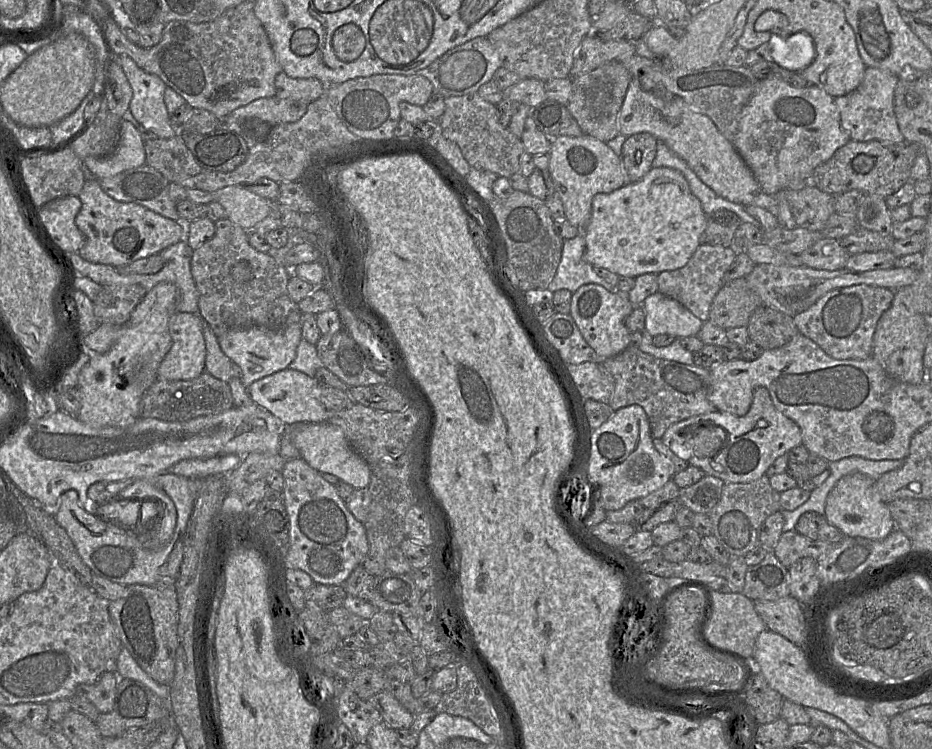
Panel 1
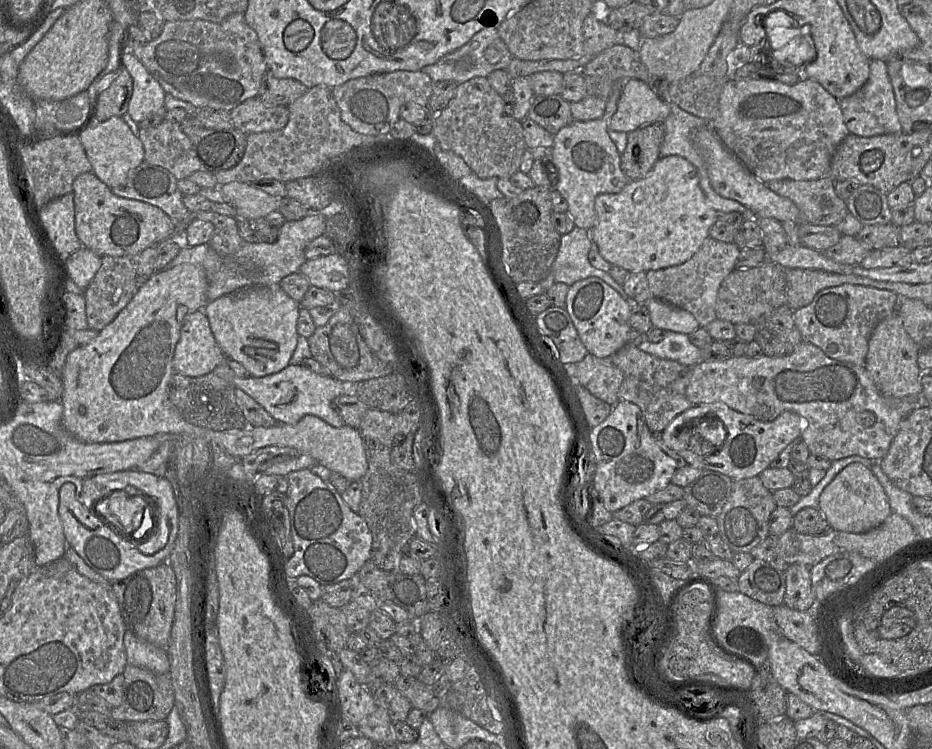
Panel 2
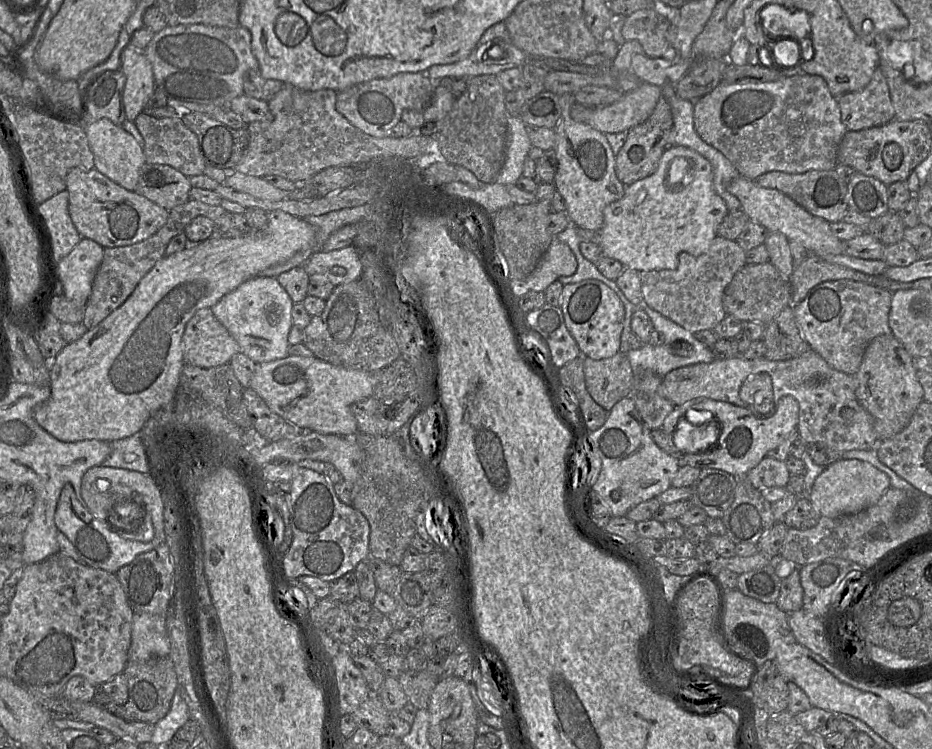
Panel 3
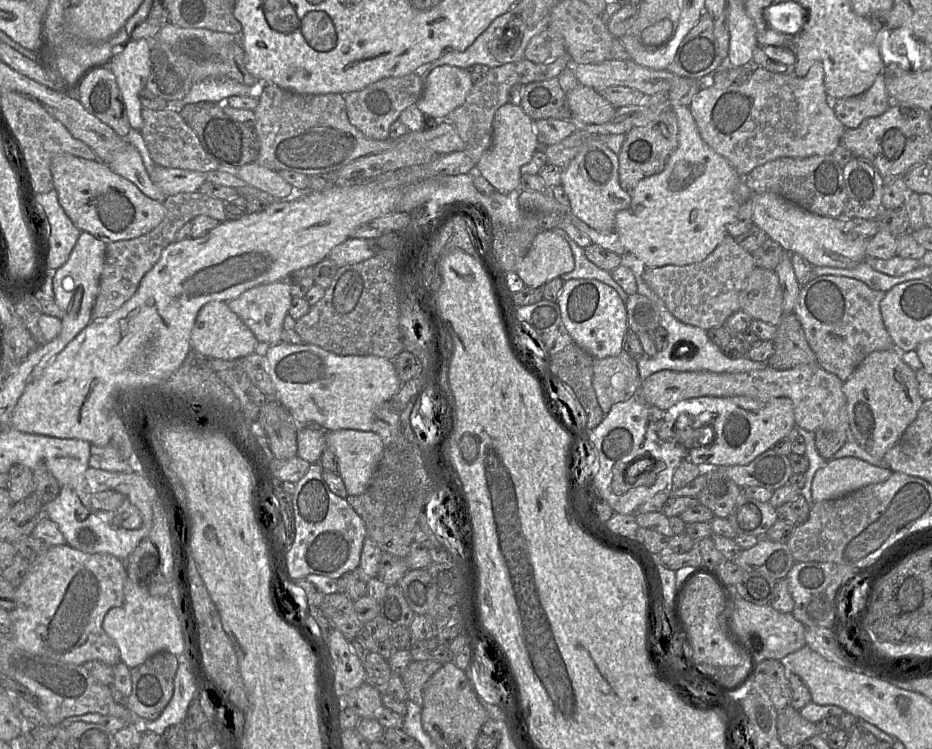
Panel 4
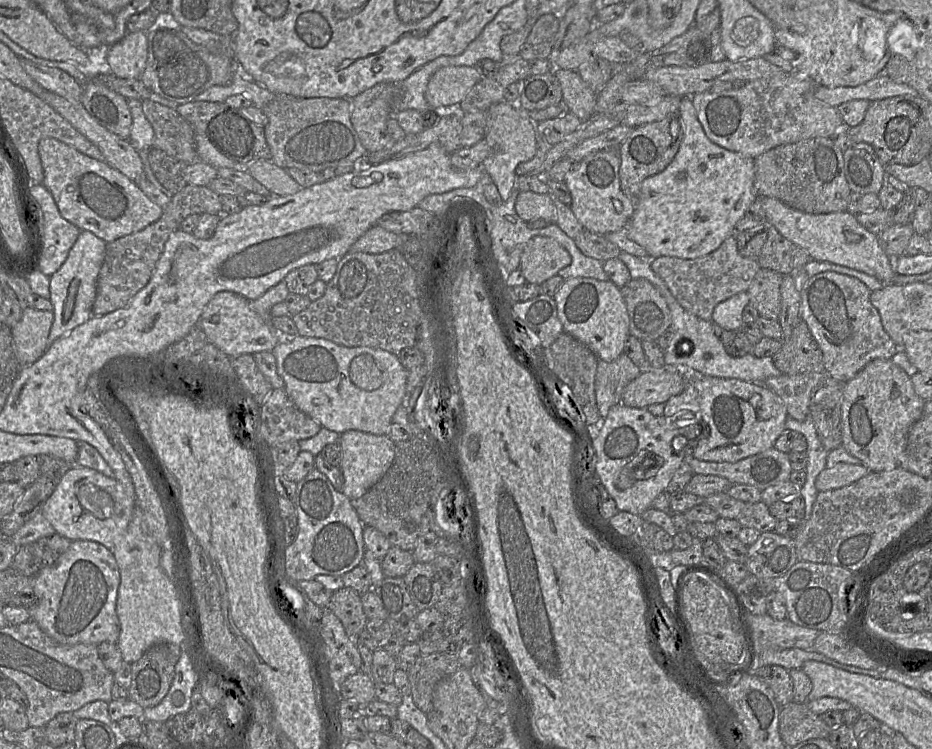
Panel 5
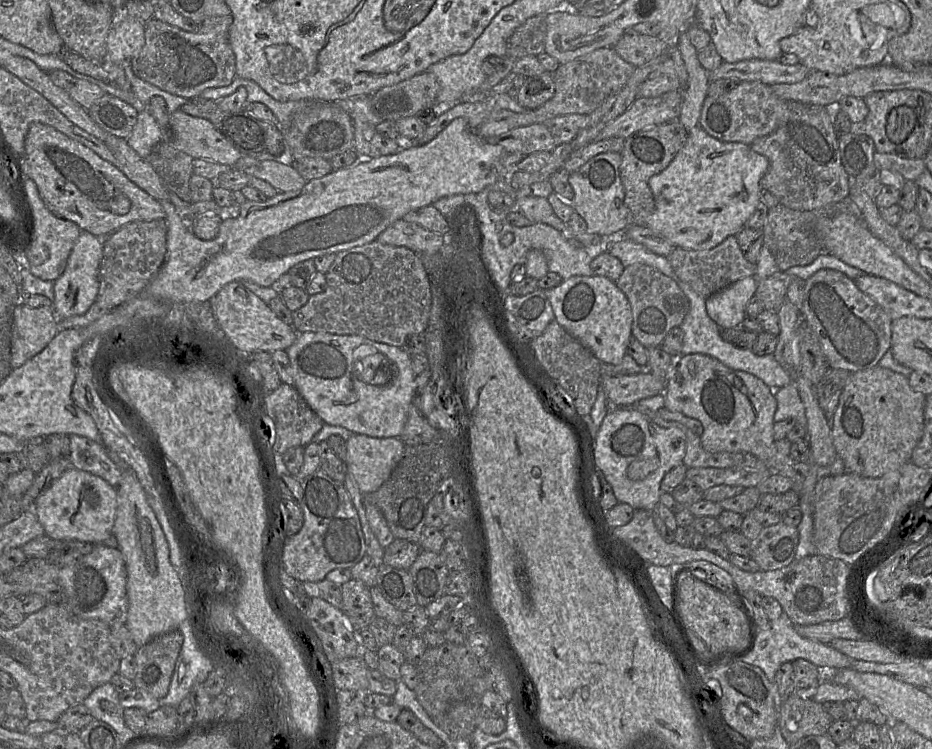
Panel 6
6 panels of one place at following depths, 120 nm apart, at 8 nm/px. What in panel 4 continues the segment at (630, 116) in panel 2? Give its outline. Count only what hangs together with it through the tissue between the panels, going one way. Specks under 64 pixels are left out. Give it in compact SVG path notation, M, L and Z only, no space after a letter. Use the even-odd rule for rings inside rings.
M578 84L566 94L572 120L578 125L604 124L611 121L616 108L593 88Z

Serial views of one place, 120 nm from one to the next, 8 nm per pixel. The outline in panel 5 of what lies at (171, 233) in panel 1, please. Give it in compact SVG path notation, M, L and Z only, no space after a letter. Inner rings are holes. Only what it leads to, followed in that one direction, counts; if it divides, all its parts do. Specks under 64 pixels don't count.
M42 138L38 143L38 152L44 172L42 184L52 194L61 216L80 230L90 231L109 243L136 233L161 217L163 208L152 202L134 181L105 161L91 158L55 138Z

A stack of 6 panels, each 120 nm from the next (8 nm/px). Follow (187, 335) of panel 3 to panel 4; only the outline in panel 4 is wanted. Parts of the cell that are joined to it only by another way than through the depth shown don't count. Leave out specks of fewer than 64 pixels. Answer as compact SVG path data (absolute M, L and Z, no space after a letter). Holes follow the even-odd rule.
M210 301L198 312L191 332L191 349L202 356L234 360L262 349L249 327L229 308L227 302Z

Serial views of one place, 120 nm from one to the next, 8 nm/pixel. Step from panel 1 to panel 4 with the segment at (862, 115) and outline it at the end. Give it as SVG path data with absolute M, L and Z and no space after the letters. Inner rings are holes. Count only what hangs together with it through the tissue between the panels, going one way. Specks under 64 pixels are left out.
M879 74L864 93L835 101L834 111L846 129L857 128L865 119L883 114L892 104L885 77Z

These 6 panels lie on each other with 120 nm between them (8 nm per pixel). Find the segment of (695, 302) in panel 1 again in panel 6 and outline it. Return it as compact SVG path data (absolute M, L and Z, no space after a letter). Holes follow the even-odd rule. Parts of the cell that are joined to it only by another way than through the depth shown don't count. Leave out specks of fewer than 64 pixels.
M735 235L727 237L721 244L710 250L697 251L675 248L667 256L667 259L679 279L689 284L704 299L727 288L740 279L755 277L756 275L756 264L750 263L744 257Z

